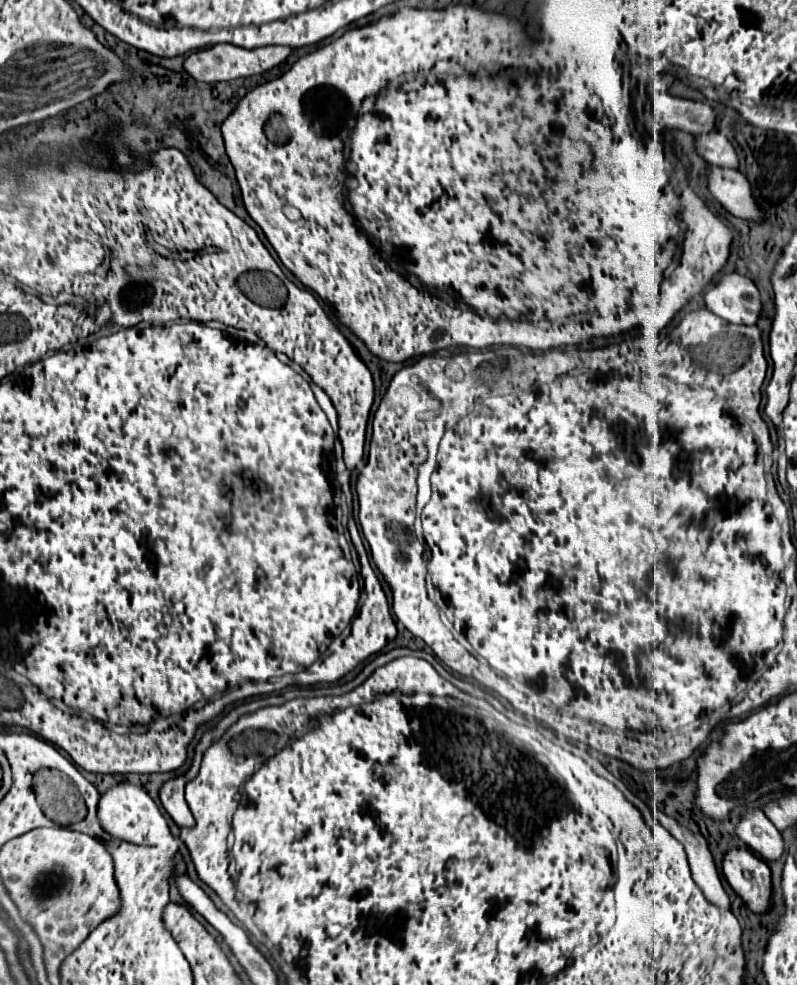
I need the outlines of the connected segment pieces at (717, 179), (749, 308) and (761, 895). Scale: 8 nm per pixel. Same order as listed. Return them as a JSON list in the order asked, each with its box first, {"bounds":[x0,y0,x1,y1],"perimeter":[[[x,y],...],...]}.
[{"bounds":[707,166,761,220],"perimeter":[[[710,166],[707,188],[711,196],[733,216],[745,220],[759,220],[761,210],[757,208],[747,178],[735,168]]]},{"bounds":[703,272,761,324],"perimeter":[[[737,272],[723,274],[721,280],[703,294],[705,306],[731,324],[755,324],[761,312],[761,298],[755,284]]]},{"bounds":[721,848,771,912],"perimeter":[[[731,848],[723,856],[721,870],[731,888],[753,912],[765,912],[771,904],[771,870],[765,860],[747,848]]]}]

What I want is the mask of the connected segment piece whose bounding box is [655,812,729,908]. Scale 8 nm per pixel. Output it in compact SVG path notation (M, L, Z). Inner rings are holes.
M655 812L655 818L675 840L679 840L685 846L685 854L689 858L693 880L703 890L705 898L721 908L729 908L729 896L723 890L723 884L719 880L717 868L711 858L705 838L699 832L691 832L689 828L679 824L675 818L667 816L665 812Z

